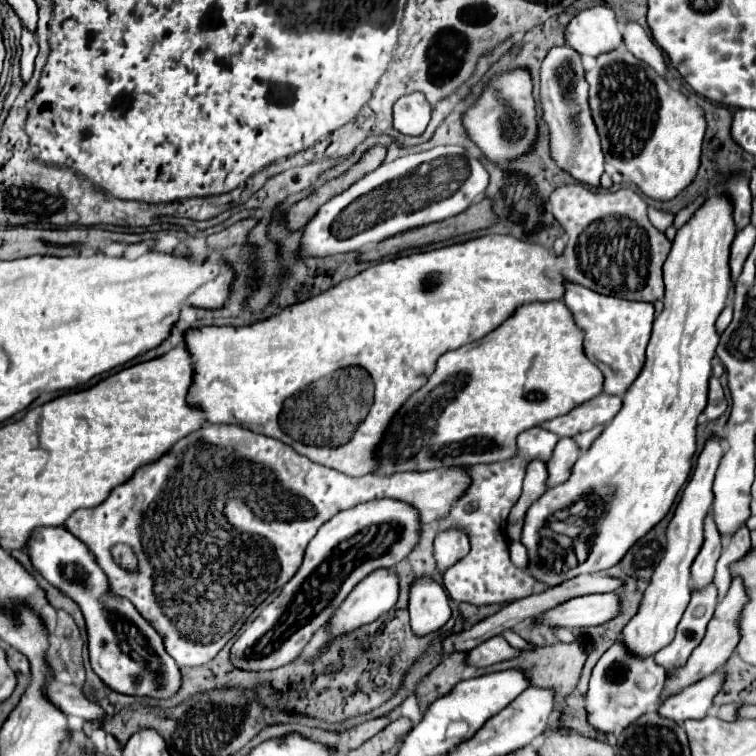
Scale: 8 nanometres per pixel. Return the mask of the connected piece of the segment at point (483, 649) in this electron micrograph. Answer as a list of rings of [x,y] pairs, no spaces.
[[[493,636],[493,638],[477,644],[477,648],[473,648],[469,652],[467,664],[483,668],[483,666],[491,666],[495,662],[517,658],[517,656],[519,656],[519,652],[513,646],[509,646],[509,642],[503,636]]]

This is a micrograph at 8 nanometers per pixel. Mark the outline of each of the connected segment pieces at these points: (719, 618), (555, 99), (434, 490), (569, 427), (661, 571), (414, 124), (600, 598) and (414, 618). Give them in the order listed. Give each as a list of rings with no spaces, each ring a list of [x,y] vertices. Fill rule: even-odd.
[[[735,576],[733,582],[731,582],[731,588],[727,592],[727,596],[715,608],[715,616],[713,616],[713,620],[707,626],[705,640],[693,650],[691,658],[687,660],[687,664],[667,678],[667,682],[665,682],[665,692],[667,694],[675,694],[675,692],[691,686],[693,682],[699,682],[701,678],[705,678],[705,676],[713,674],[715,670],[719,670],[729,660],[729,656],[733,654],[733,650],[737,648],[739,638],[741,638],[741,634],[737,630],[737,624],[739,624],[741,608],[745,608],[747,602],[749,602],[749,594],[745,594],[745,584],[743,584],[743,580],[739,576]]]
[[[571,46],[551,48],[547,58],[543,60],[541,108],[543,108],[543,118],[547,120],[551,130],[551,148],[557,166],[567,170],[579,182],[597,188],[599,178],[603,174],[603,150],[587,102],[587,82],[583,78],[581,58]]]
[[[205,424],[205,428],[199,428],[197,432],[191,432],[189,436],[183,436],[181,440],[177,440],[177,444],[173,444],[173,448],[169,452],[165,452],[165,456],[161,456],[161,460],[155,460],[153,464],[145,464],[145,468],[139,468],[133,476],[133,480],[127,480],[125,484],[119,484],[117,488],[113,488],[113,492],[105,498],[105,504],[99,504],[97,508],[81,508],[81,512],[73,512],[73,518],[65,520],[65,528],[77,536],[87,548],[89,552],[95,556],[97,564],[101,566],[101,570],[107,574],[107,580],[109,580],[109,588],[113,594],[121,596],[121,598],[127,598],[129,602],[135,604],[135,608],[141,612],[141,616],[159,632],[159,636],[163,638],[163,644],[165,644],[165,650],[179,662],[179,666],[201,666],[205,662],[209,662],[237,632],[239,628],[243,626],[243,622],[251,616],[251,612],[277,588],[283,588],[297,572],[297,568],[301,566],[301,560],[303,560],[303,554],[305,554],[305,548],[309,544],[309,540],[317,534],[317,530],[321,528],[321,524],[325,524],[325,520],[331,520],[337,512],[341,510],[347,510],[347,508],[353,508],[361,502],[369,502],[369,500],[377,500],[377,498],[393,498],[393,500],[401,500],[405,504],[413,504],[413,508],[417,508],[419,512],[419,520],[421,524],[432,524],[433,526],[439,526],[439,518],[445,516],[451,508],[451,504],[463,496],[465,488],[469,484],[469,476],[465,474],[465,470],[461,468],[437,468],[437,470],[429,470],[429,472],[397,472],[393,476],[375,476],[375,474],[367,474],[367,476],[361,476],[361,478],[353,478],[353,476],[345,476],[337,470],[331,470],[327,466],[321,466],[321,464],[315,464],[311,460],[307,460],[305,456],[297,454],[291,446],[275,440],[275,438],[269,438],[269,436],[263,436],[263,434],[255,434],[251,430],[245,430],[241,426],[219,426],[219,424]],[[119,542],[127,542],[133,546],[133,550],[137,552],[137,558],[139,558],[139,574],[127,574],[125,570],[121,570],[113,560],[111,560],[111,552],[109,548],[113,544],[119,544]],[[219,572],[221,572],[221,584],[229,584],[227,590],[221,592],[219,596]]]
[[[601,394],[601,396],[581,404],[579,408],[571,410],[569,414],[553,418],[541,426],[549,432],[555,432],[557,436],[575,436],[575,434],[591,430],[595,426],[609,424],[619,410],[621,410],[619,396]]]
[[[713,434],[705,442],[705,448],[697,458],[697,468],[683,490],[681,502],[677,504],[677,510],[675,510],[675,516],[671,518],[671,522],[667,526],[667,550],[651,576],[651,584],[645,590],[645,596],[643,596],[637,616],[633,616],[631,622],[623,628],[623,644],[625,644],[625,648],[633,650],[633,656],[655,656],[657,650],[669,646],[673,642],[675,628],[691,600],[689,568],[691,568],[697,552],[701,550],[705,516],[711,512],[711,504],[713,504],[711,486],[713,486],[713,478],[715,478],[717,466],[723,456],[721,442],[723,442],[723,438],[717,434]]]
[[[411,92],[401,96],[393,104],[393,128],[403,134],[419,136],[425,132],[431,120],[431,106],[421,92]]]
[[[587,594],[567,600],[557,608],[545,612],[537,620],[549,628],[567,626],[567,628],[585,628],[601,626],[621,612],[621,598],[617,594]]]
[[[429,578],[417,580],[411,586],[409,614],[411,614],[411,628],[415,636],[427,636],[443,628],[451,618],[449,598],[443,586],[439,586]]]

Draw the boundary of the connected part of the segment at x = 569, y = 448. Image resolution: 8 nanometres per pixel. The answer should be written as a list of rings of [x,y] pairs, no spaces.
[[[561,438],[553,450],[553,456],[547,462],[547,486],[557,486],[567,480],[573,464],[579,458],[579,448],[571,438]]]

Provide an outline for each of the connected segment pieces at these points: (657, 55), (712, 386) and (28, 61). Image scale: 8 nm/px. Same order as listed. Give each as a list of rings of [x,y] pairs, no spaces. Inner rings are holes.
[[[627,22],[625,32],[623,32],[623,42],[625,46],[643,62],[647,62],[651,68],[655,68],[657,74],[665,76],[667,64],[663,58],[663,52],[659,46],[653,44],[653,40],[647,36],[647,32],[637,24],[637,22]]]
[[[711,376],[711,380],[709,380],[709,402],[707,402],[707,408],[703,414],[707,416],[707,420],[715,420],[725,410],[727,410],[727,400],[723,396],[723,388],[719,384],[719,378]]]
[[[27,28],[23,30],[21,48],[23,48],[23,54],[21,54],[21,78],[23,78],[23,82],[27,82],[31,78],[31,74],[33,74],[35,56],[39,54],[39,44],[37,44],[35,32],[29,32]]]

